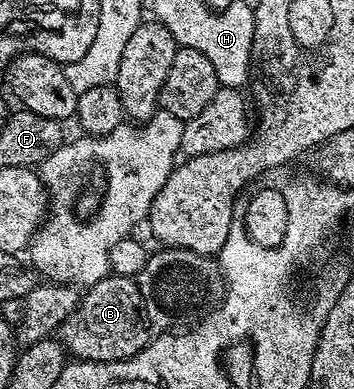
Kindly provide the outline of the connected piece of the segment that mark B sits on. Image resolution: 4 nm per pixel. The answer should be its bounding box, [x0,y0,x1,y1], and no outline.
[56,248,226,362]

